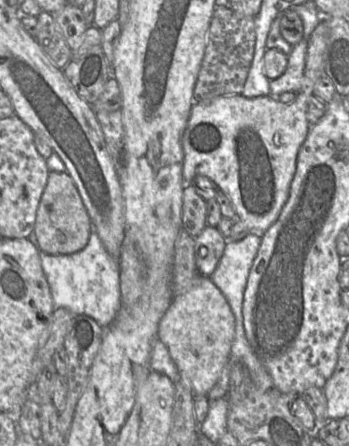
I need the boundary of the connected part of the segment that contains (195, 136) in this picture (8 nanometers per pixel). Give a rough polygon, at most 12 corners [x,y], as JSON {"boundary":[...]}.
{"boundary":[[309,38],[293,103],[239,94],[192,106],[183,183],[211,179],[258,236],[288,200],[325,75]]}

